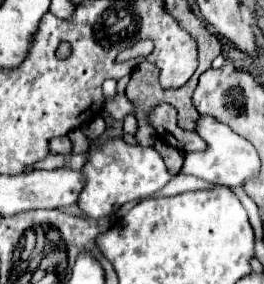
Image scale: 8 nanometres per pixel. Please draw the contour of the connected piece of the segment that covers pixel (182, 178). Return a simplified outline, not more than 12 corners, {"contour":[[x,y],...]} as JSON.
{"contour":[[176,175],[155,197],[214,187],[198,177]]}

